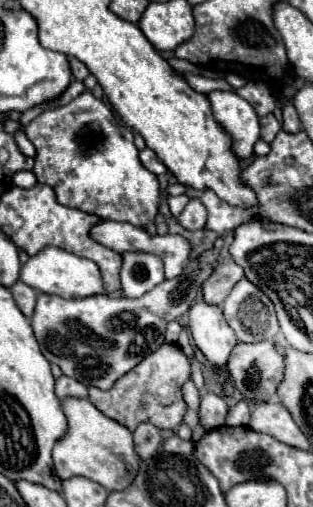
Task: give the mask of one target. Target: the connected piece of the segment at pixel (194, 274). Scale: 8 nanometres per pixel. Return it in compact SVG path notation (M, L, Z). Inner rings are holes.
M217 238L213 248L201 252L197 258L191 258L185 266L183 266L183 274L173 278L173 280L163 280L159 286L155 286L151 292L147 292L141 298L111 298L105 294L99 296L87 296L87 298L77 298L77 300L65 300L61 296L53 296L53 294L39 294L37 298L37 306L35 306L35 314L31 318L31 326L35 330L35 338L41 344L41 352L43 356L57 364L65 376L75 378L75 380L85 380L81 384L85 386L97 386L101 390L109 390L123 374L127 374L131 368L135 368L147 354L155 352L163 342L163 334L165 334L165 324L175 320L177 316L185 314L191 304L197 298L199 286L213 274L215 266L219 264L219 254L223 248L223 238ZM169 294L175 294L173 300L169 300Z

